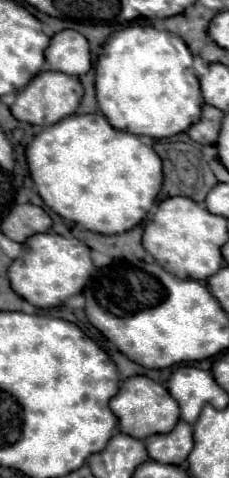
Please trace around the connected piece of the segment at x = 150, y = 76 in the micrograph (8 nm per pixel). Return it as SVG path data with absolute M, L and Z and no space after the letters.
M133 25L119 33L113 33L103 45L103 53L95 63L95 91L97 103L103 115L115 129L135 135L147 135L153 139L173 137L187 131L201 117L201 89L193 67L187 67L183 55L173 45L173 37L167 31L159 31L151 25Z

